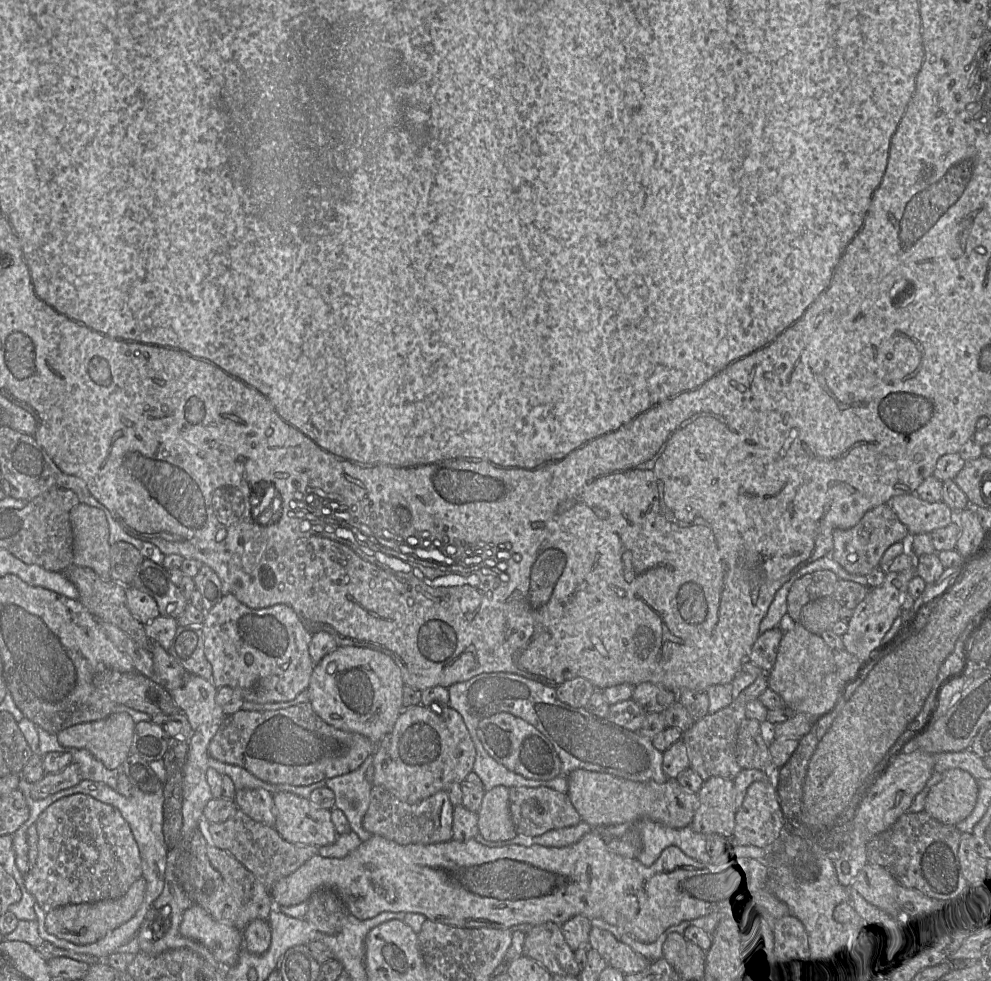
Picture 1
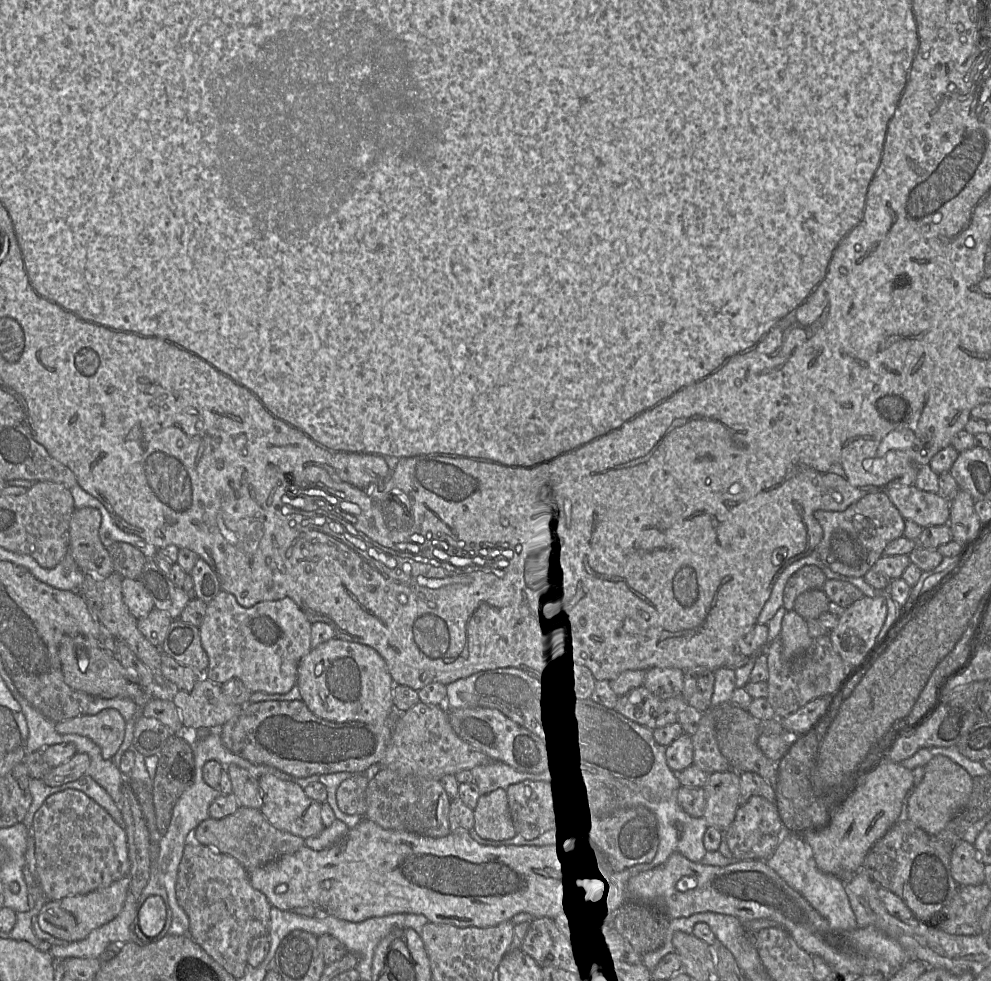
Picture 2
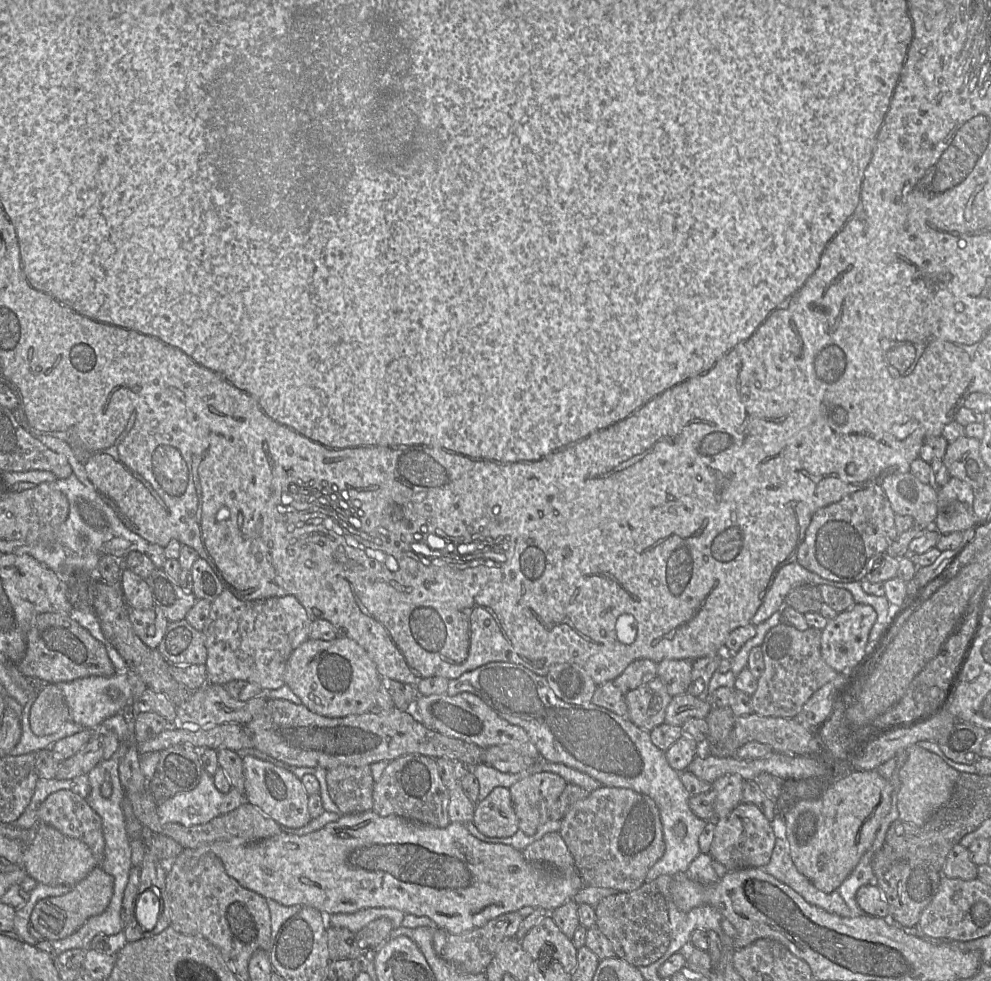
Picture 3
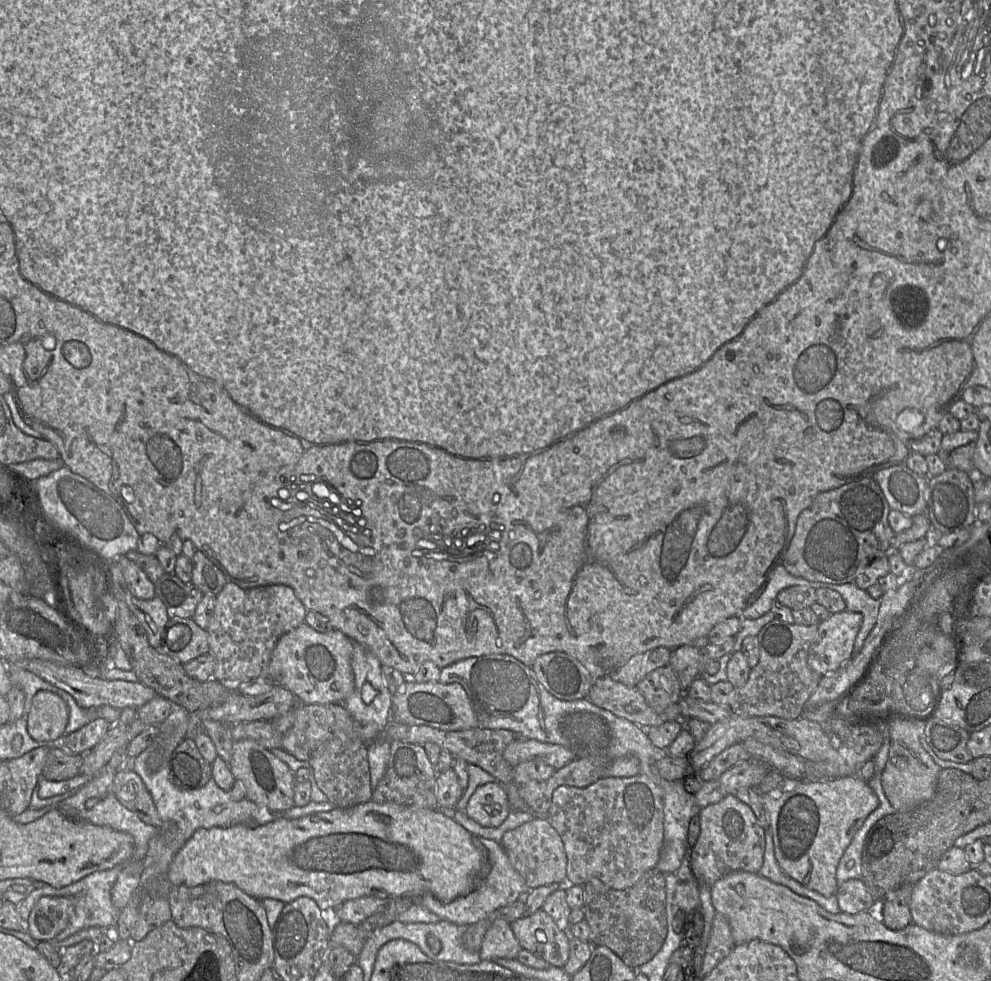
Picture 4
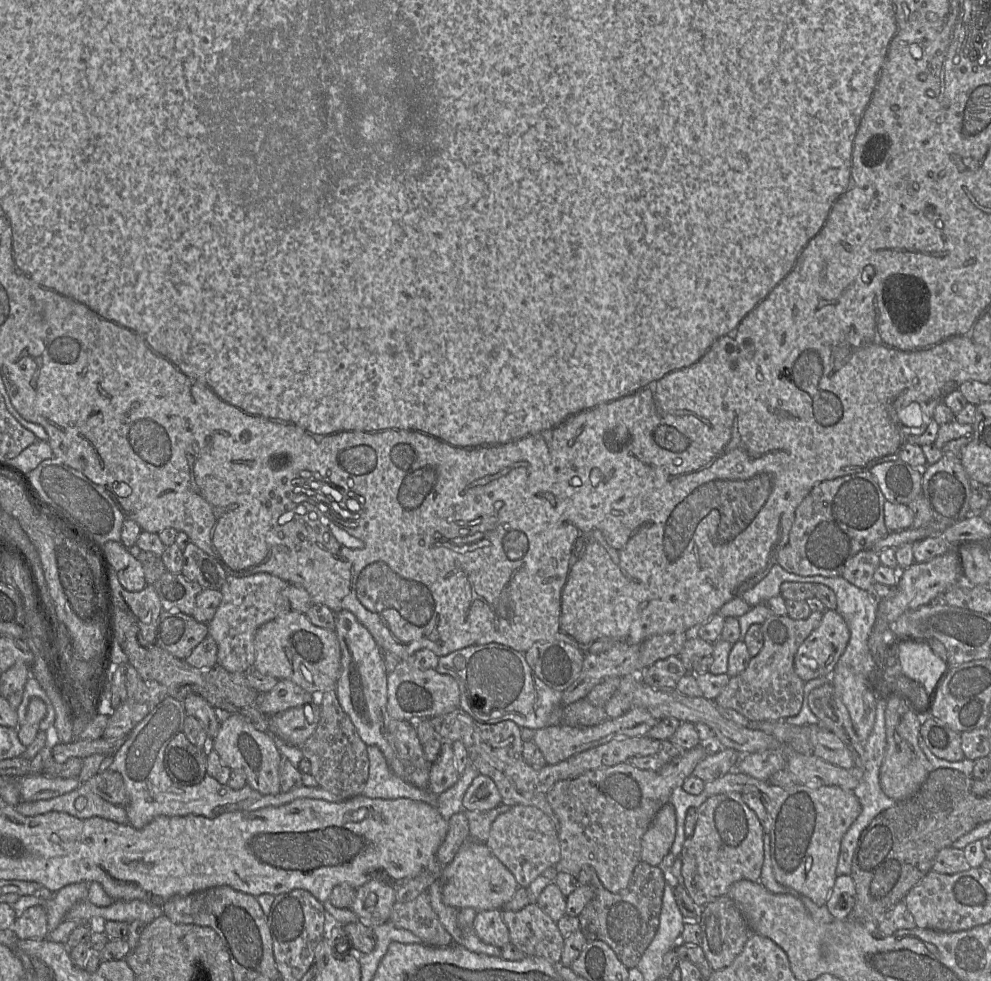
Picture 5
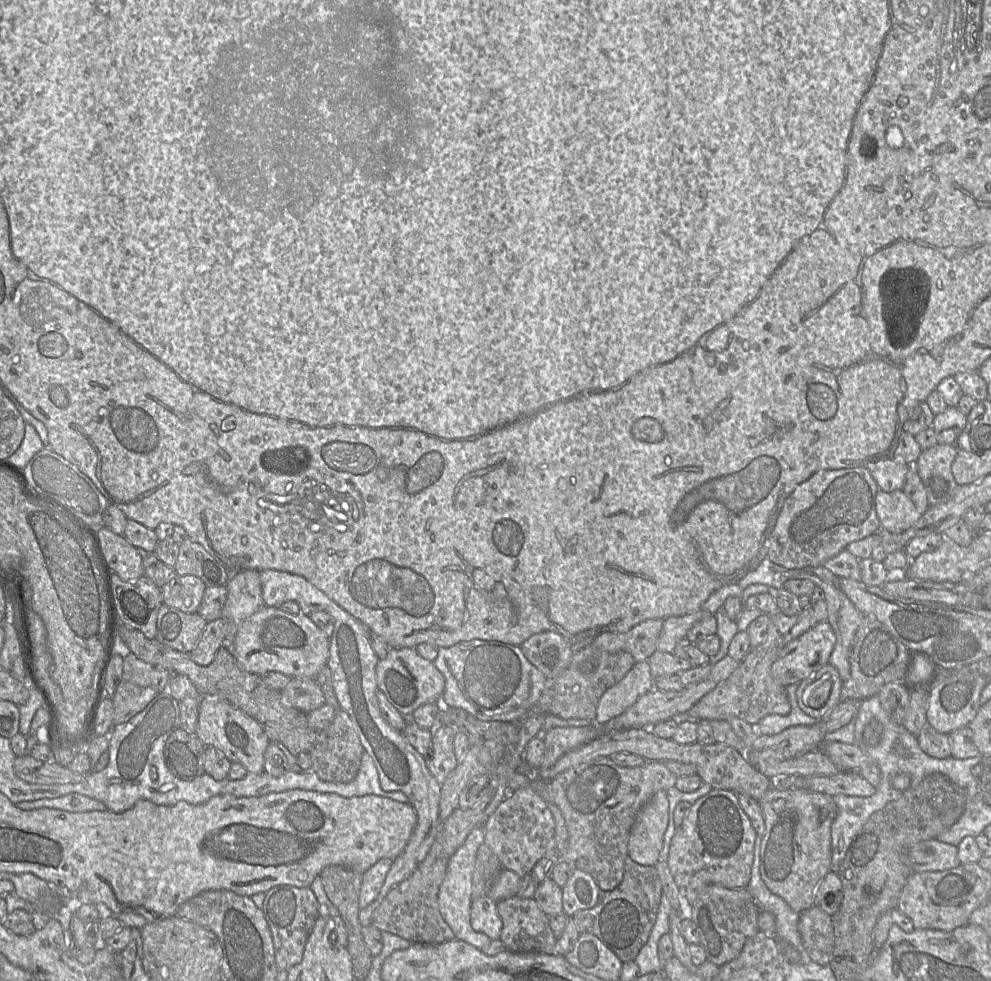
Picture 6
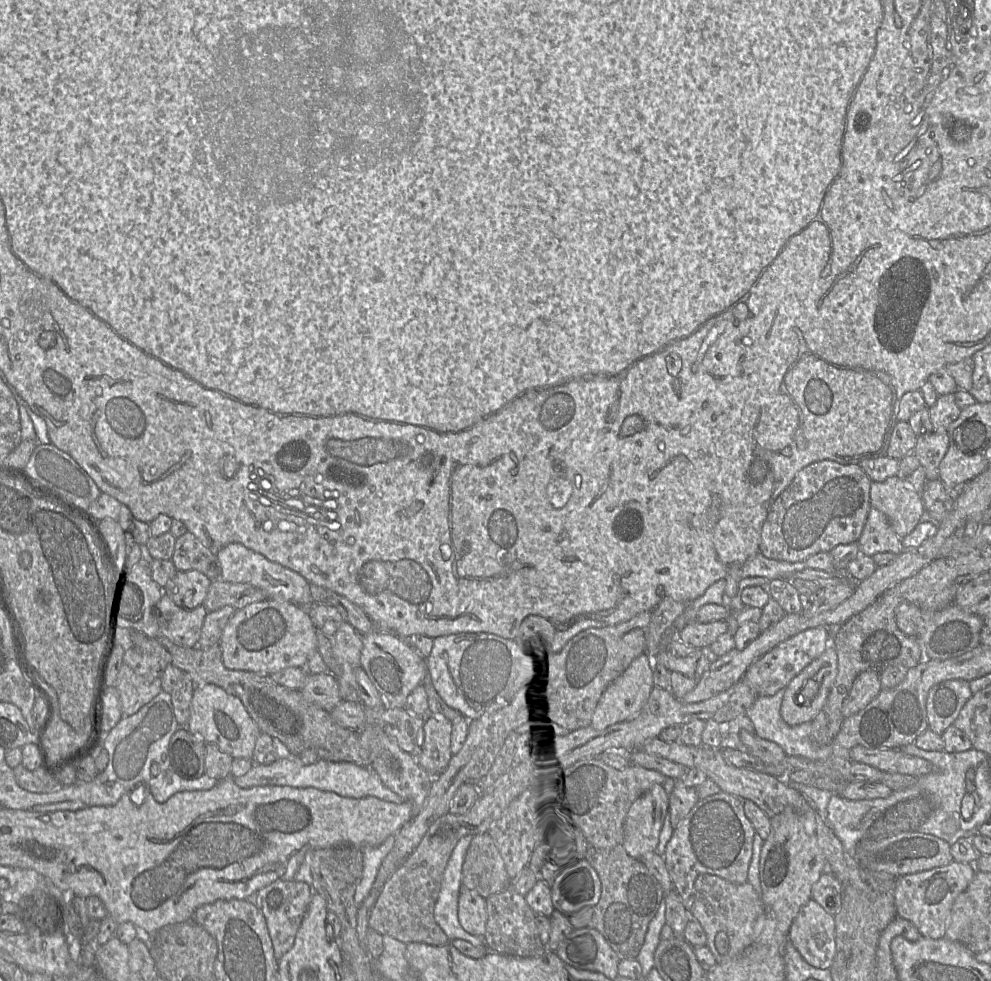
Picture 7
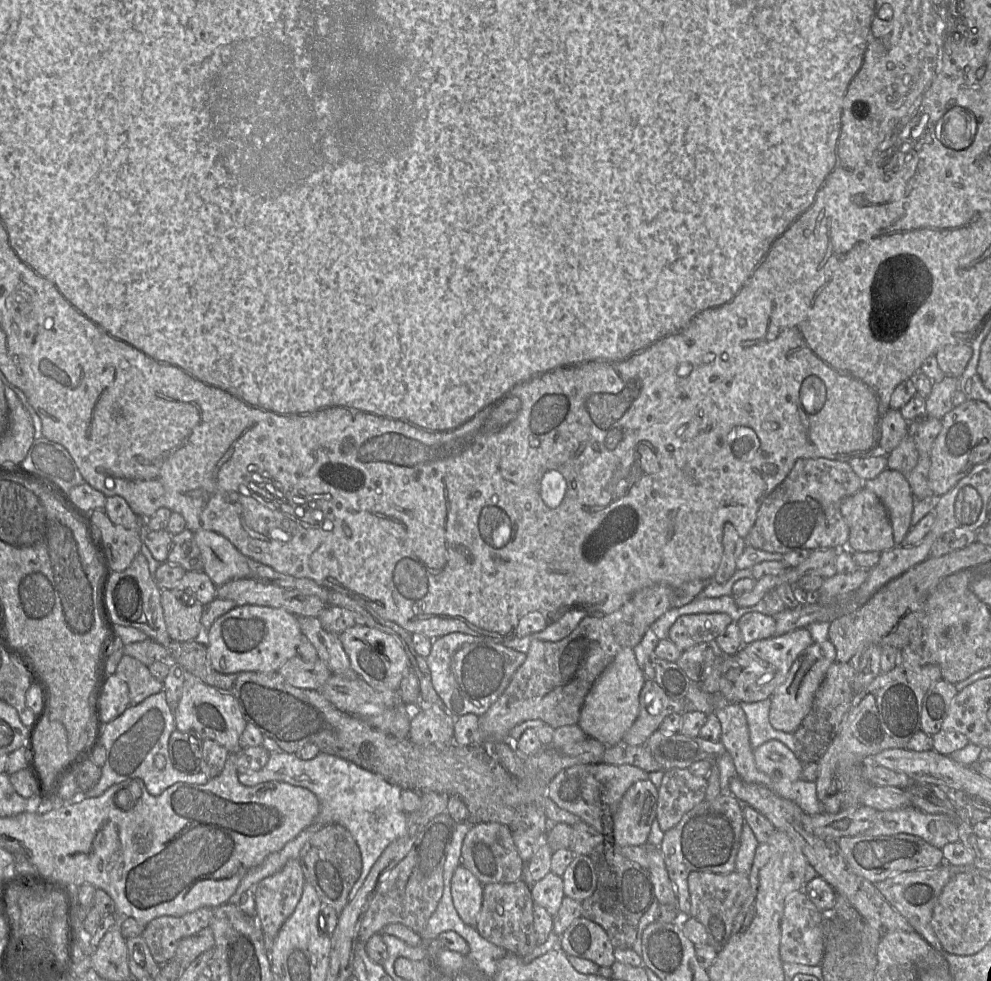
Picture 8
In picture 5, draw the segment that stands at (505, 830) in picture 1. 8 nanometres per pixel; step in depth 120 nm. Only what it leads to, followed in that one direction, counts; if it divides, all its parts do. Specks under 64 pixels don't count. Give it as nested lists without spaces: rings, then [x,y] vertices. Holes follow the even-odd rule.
[[[479,775],[467,789],[462,804],[464,810],[488,811],[502,804],[502,798],[492,779]]]

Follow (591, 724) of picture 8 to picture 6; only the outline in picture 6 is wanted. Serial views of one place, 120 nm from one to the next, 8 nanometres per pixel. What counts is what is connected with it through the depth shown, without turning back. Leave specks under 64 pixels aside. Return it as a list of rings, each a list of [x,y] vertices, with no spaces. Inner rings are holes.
[[[648,661],[635,663],[627,675],[602,695],[595,718],[597,725],[603,725],[623,714],[638,699],[655,688]]]

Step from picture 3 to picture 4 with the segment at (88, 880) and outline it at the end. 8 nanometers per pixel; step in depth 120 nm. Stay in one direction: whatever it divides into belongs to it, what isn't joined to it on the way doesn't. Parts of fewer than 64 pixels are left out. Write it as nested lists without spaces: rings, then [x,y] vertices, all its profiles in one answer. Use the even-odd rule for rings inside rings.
[[[41,897],[31,910],[27,933],[37,942],[53,941],[69,923],[73,900],[69,897]]]

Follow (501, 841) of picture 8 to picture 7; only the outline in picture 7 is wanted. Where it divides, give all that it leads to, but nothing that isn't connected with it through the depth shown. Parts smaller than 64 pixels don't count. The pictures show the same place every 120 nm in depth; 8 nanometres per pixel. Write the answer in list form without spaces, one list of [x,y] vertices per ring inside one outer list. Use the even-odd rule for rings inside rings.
[[[488,832],[473,837],[463,863],[462,884],[484,898],[508,888],[511,879]]]

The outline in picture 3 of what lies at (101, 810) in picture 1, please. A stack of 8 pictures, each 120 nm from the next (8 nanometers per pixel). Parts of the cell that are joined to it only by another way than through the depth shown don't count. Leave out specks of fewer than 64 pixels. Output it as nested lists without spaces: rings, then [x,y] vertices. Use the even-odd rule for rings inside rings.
[[[59,790],[49,795],[37,811],[39,823],[84,842],[99,864],[102,862],[105,850],[102,820],[85,799],[70,790]]]

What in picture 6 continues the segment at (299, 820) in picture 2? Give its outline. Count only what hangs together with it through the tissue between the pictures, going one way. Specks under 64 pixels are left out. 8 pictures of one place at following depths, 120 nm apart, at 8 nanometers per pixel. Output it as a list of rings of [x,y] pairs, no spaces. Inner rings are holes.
[[[212,695],[201,696],[198,709],[198,723],[195,735],[206,747],[216,748],[231,763],[237,762],[242,764],[249,773],[260,774],[264,772],[264,755],[271,741],[261,725],[254,718]]]

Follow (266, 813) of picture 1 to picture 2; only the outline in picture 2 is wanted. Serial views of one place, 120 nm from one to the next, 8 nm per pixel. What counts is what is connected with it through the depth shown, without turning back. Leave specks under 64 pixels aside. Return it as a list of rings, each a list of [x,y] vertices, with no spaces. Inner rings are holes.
[[[235,764],[228,765],[226,771],[232,784],[232,793],[240,806],[260,810],[263,800],[258,779]]]

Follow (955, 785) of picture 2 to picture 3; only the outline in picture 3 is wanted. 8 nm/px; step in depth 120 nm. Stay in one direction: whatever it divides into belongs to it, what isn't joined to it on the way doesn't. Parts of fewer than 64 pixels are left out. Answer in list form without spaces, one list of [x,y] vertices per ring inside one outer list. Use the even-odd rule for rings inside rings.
[[[916,744],[905,750],[907,751],[907,758],[899,770],[901,786],[897,794],[898,819],[916,826],[922,826],[935,811],[950,799],[960,772],[950,767],[936,754]]]

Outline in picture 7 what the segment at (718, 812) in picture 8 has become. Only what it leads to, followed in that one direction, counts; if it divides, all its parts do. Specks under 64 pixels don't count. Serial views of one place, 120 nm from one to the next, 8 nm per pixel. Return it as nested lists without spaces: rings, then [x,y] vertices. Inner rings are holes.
[[[720,791],[700,799],[674,829],[663,858],[673,882],[674,891],[686,910],[694,904],[694,882],[701,874],[719,876],[729,882],[747,882],[756,831],[745,815],[743,800]]]

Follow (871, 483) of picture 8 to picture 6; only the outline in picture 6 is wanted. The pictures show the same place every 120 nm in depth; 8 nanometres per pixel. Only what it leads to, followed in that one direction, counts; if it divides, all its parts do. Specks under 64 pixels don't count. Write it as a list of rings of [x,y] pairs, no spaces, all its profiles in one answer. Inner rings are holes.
[[[878,489],[875,497],[875,508],[882,529],[895,534],[908,530],[922,516],[903,490],[885,492]]]

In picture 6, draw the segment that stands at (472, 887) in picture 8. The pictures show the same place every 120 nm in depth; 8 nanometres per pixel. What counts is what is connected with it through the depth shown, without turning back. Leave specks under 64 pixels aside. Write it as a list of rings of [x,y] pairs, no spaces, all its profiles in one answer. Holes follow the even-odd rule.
[[[481,896],[472,900],[470,911],[472,928],[484,933],[491,940],[498,940],[503,922],[497,911],[497,903],[489,896]]]

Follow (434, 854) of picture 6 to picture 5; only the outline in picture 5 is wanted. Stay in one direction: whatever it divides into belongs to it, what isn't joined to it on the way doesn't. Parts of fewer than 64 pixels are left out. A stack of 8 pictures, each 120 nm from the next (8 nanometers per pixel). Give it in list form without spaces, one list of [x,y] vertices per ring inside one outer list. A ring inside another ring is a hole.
[[[427,891],[410,902],[395,902],[387,922],[412,932],[425,945],[447,947],[454,944],[453,937],[433,911]]]

